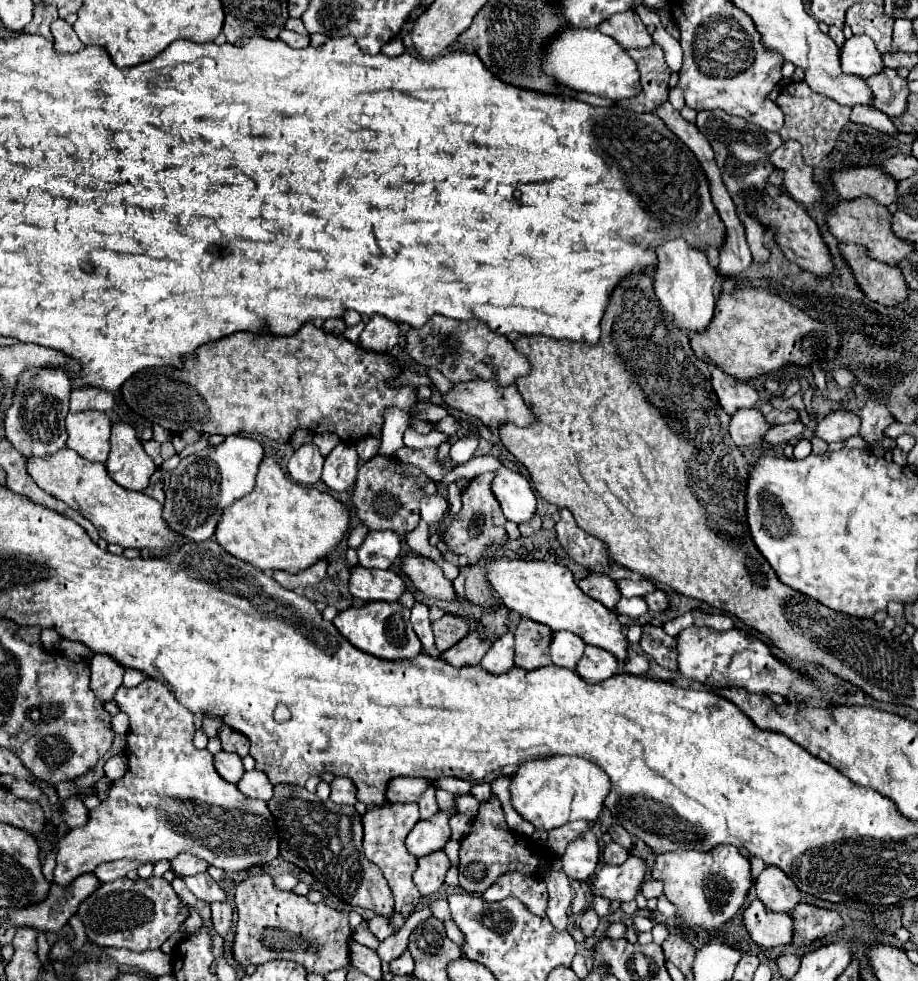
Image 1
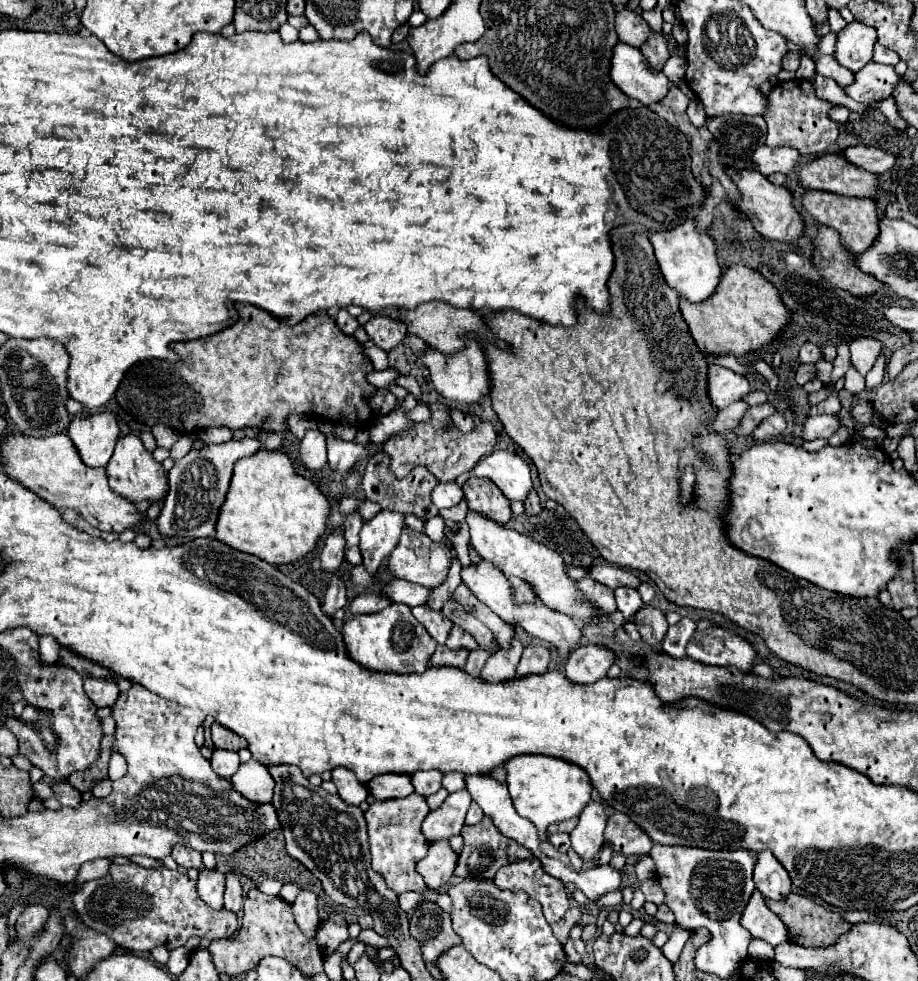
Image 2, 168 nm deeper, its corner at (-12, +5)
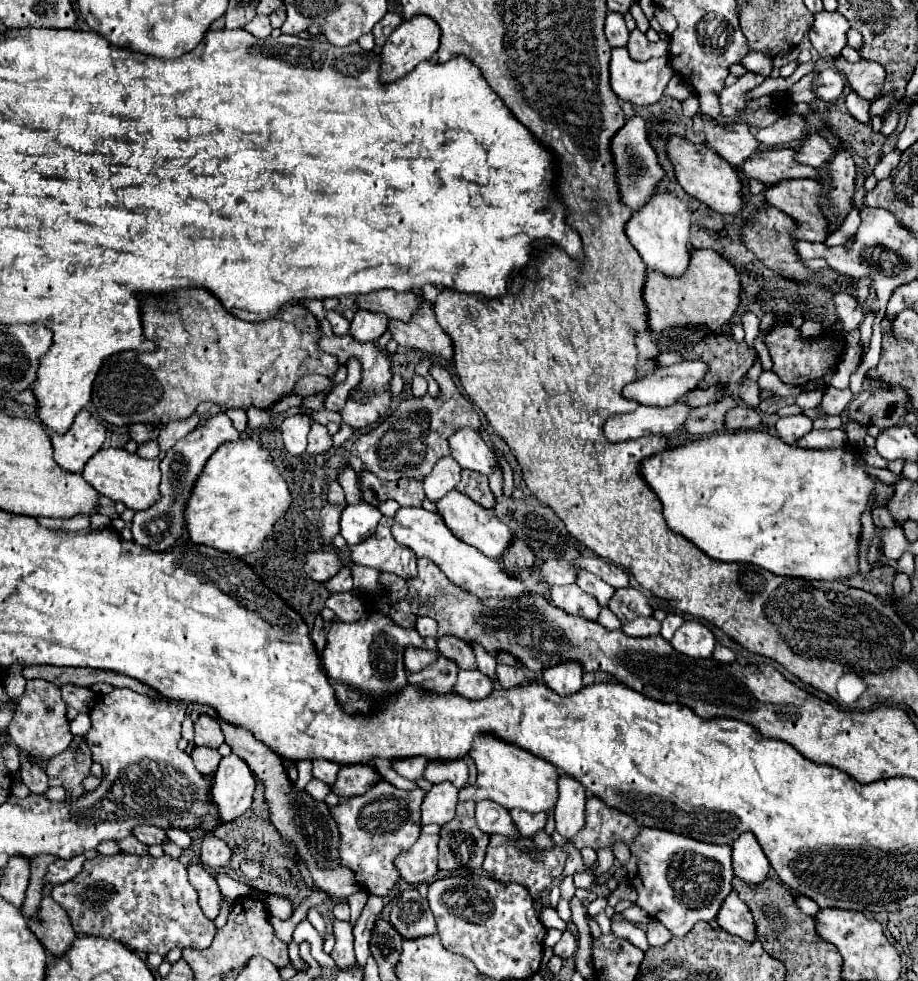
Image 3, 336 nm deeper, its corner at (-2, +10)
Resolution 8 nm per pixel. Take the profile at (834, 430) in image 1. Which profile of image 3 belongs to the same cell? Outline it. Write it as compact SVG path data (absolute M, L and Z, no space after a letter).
M790 415L790 417L778 419L776 429L778 429L778 437L782 437L786 443L792 445L802 435L812 431L812 419L808 419L806 415Z

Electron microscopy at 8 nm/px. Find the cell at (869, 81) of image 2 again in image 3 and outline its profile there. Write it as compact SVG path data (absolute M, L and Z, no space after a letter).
M822 69L814 81L814 91L822 101L836 101L846 89L846 77L836 69Z

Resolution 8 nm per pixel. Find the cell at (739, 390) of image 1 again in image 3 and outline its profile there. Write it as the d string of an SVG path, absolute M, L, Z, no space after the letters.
M682 361L682 363L670 365L670 367L658 367L658 371L654 371L654 375L648 375L640 381L626 385L626 391L622 391L622 395L638 401L642 405L670 407L670 405L678 403L682 397L686 397L690 391L698 389L698 383L708 375L708 371L710 371L710 365L704 361Z

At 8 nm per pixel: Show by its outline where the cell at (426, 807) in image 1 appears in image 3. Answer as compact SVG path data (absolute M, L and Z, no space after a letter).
M418 757L418 759L396 759L392 763L392 769L398 775L402 775L402 777L406 777L410 781L418 781L418 779L424 777L426 765L428 765L428 759L422 759L422 757Z

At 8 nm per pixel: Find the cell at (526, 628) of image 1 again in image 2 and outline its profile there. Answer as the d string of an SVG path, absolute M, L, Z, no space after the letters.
M528 646L522 652L520 664L516 668L516 678L532 676L532 674L542 674L546 672L550 662L550 650L544 646Z

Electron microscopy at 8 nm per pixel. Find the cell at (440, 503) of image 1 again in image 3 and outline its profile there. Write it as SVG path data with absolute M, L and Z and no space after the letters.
M442 457L436 467L432 469L432 473L424 479L424 489L426 489L426 497L430 501L438 501L442 499L446 493L450 493L456 483L460 481L460 467L452 457Z

